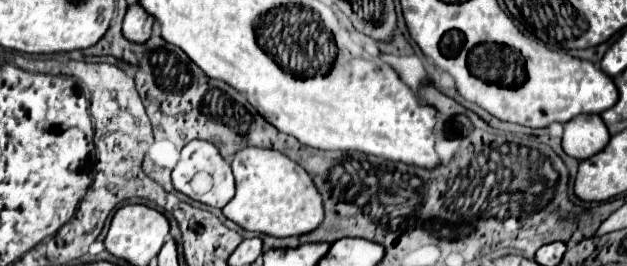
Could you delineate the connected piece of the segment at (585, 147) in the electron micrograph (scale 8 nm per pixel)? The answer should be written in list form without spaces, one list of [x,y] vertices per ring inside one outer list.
[[[580,114],[564,124],[562,148],[576,160],[590,158],[606,148],[610,134],[598,114]]]

